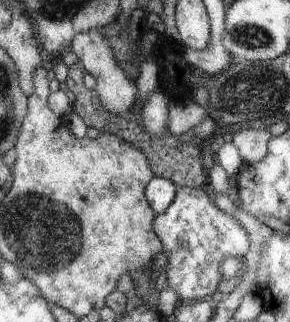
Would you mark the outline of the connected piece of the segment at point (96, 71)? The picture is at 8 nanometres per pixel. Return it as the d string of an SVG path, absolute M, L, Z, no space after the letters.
M91 28L78 33L71 38L67 49L77 56L78 63L84 68L84 71L96 80L94 90L98 92L102 106L110 112L126 113L134 103L136 85L122 72L119 64L115 61L112 49L102 34L102 29Z

